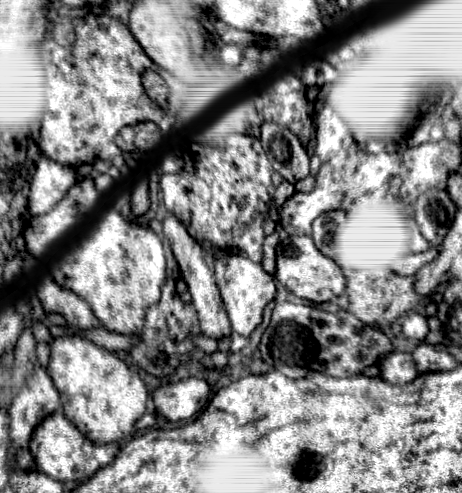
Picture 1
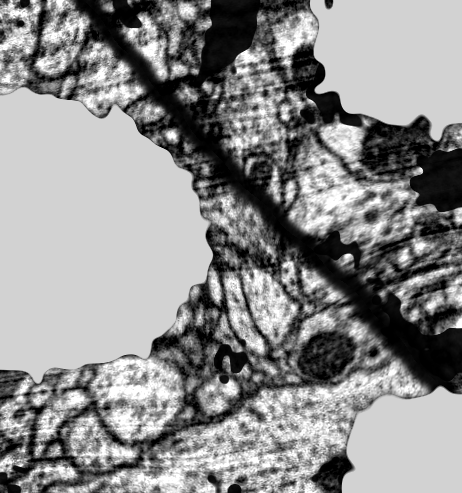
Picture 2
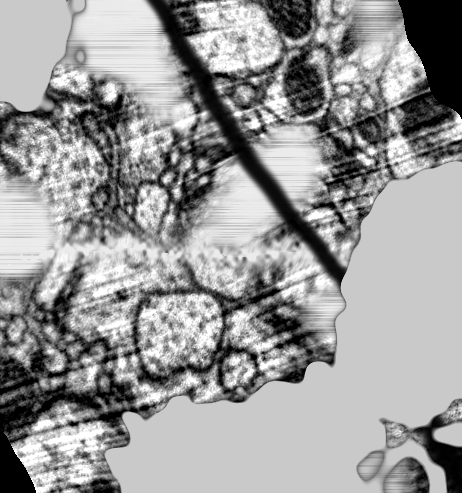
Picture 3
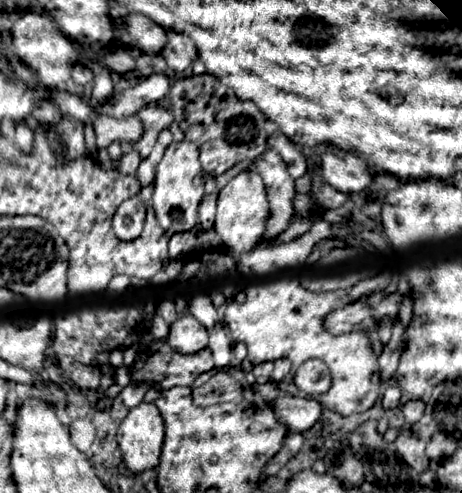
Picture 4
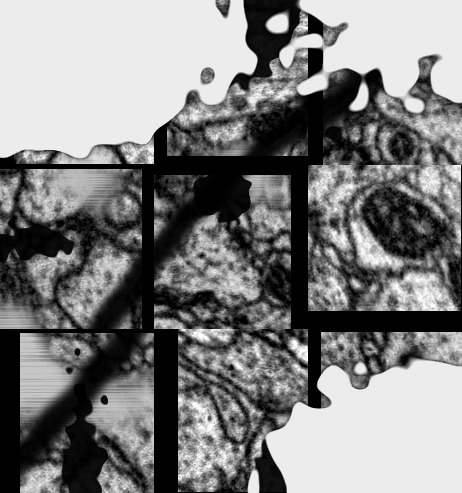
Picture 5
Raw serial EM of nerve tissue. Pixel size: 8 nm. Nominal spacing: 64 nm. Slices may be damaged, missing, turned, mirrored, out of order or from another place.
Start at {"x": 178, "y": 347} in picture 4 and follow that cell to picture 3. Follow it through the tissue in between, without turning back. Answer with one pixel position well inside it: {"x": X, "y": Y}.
{"x": 151, "y": 201}

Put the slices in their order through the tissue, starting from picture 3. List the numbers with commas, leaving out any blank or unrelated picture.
3, 5, 1, 2, 4

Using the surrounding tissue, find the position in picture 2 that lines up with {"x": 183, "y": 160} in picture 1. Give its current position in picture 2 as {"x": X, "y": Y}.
{"x": 214, "y": 186}

